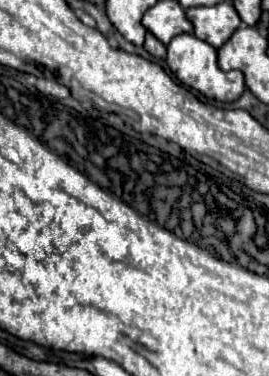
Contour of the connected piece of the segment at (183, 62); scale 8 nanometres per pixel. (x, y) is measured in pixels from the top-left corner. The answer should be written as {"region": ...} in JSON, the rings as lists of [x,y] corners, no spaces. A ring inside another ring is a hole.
{"region":[[[178,34],[178,36],[174,36],[172,42],[168,44],[166,62],[168,62],[170,70],[176,74],[176,78],[182,84],[198,90],[206,98],[214,98],[214,100],[220,100],[220,102],[234,102],[246,88],[244,86],[244,74],[240,70],[230,70],[230,72],[220,70],[216,48],[210,46],[208,42],[202,42],[194,34]]]}

